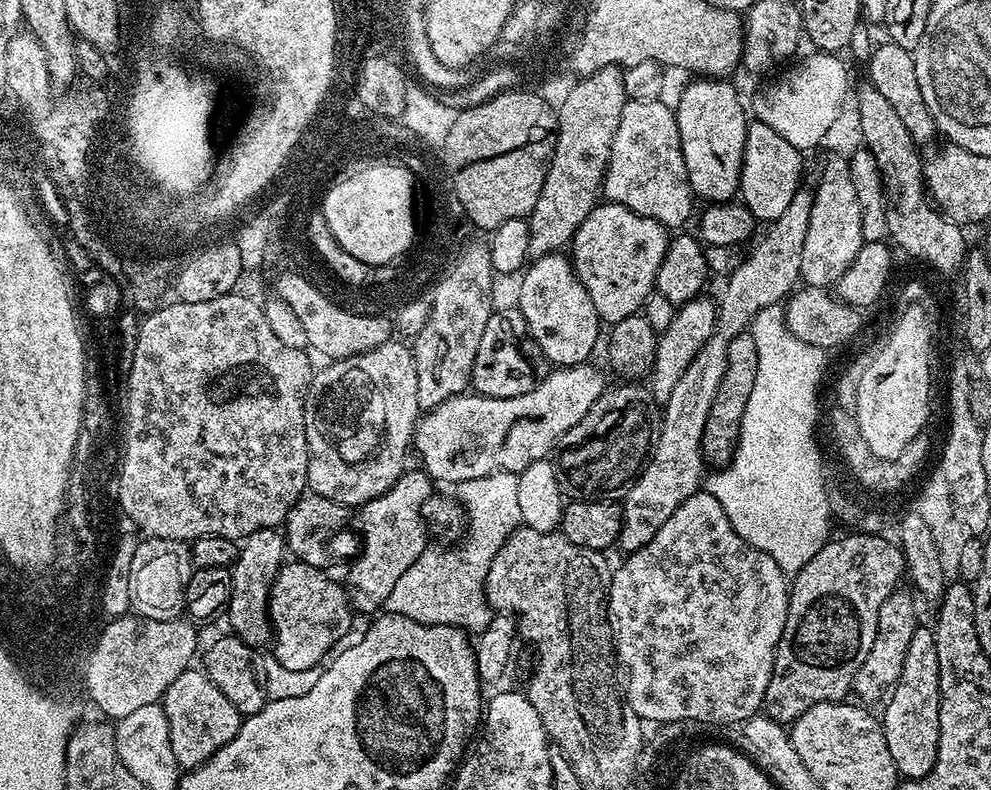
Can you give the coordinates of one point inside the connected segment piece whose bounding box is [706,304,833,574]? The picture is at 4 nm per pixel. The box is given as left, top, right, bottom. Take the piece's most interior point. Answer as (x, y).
(773, 491)

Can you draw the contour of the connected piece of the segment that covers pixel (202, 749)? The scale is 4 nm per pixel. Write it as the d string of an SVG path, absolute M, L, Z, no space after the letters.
M187 670L178 675L165 690L162 707L170 722L170 746L174 750L176 763L181 769L191 770L204 764L222 746L226 746L234 734L238 734L242 717L230 703L230 698L210 682L203 670Z

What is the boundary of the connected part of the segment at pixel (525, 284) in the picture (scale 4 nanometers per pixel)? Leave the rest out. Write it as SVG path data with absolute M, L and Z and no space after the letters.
M551 252L542 258L532 260L523 269L520 280L520 301L518 307L528 323L528 332L536 341L536 346L544 356L545 361L552 366L571 366L583 364L588 356L596 348L596 343L601 343L602 321L598 310L594 310L594 302L590 302L590 294L586 294L586 286L578 278L578 274L572 268L572 261L567 255L560 252Z

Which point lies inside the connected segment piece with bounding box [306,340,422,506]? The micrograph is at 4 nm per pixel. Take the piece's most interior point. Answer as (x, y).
(350, 483)

